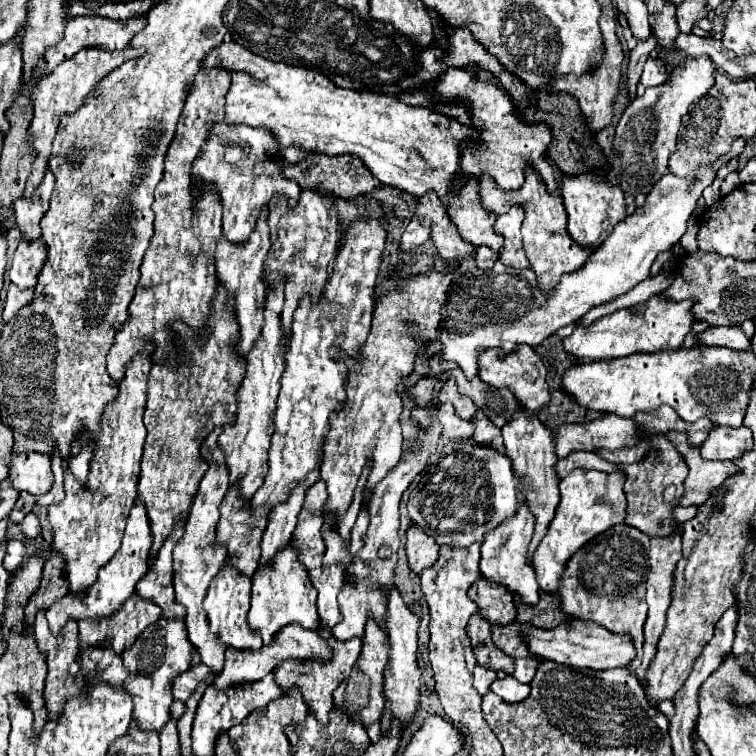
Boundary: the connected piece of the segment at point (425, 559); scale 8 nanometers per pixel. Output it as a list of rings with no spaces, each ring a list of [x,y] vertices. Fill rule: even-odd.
[[[412,524],[406,530],[406,556],[412,572],[420,574],[424,568],[432,566],[438,558],[438,550],[440,546],[434,542],[432,536],[424,534],[420,526]]]

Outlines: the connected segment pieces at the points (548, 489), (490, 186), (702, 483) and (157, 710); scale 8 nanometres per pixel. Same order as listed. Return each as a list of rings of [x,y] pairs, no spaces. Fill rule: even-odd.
[[[522,408],[512,416],[510,422],[506,422],[506,426],[502,428],[502,438],[506,446],[506,456],[512,460],[512,468],[520,478],[522,496],[526,498],[526,502],[530,502],[530,510],[534,510],[534,516],[536,516],[536,532],[530,542],[530,558],[532,558],[558,506],[558,476],[554,472],[556,454],[554,454],[552,432],[536,416],[526,414],[526,410]]]
[[[526,170],[526,180],[524,180],[522,188],[518,188],[514,192],[498,190],[494,186],[494,182],[490,182],[490,178],[486,178],[486,176],[478,176],[476,182],[478,182],[478,188],[480,188],[478,194],[480,194],[480,200],[482,200],[482,206],[488,212],[494,212],[496,216],[500,216],[514,204],[524,206],[526,218],[524,218],[524,226],[522,226],[522,242],[524,242],[526,256],[530,260],[530,268],[536,272],[540,292],[544,292],[544,294],[554,292],[554,288],[558,286],[558,282],[564,274],[576,272],[594,254],[594,246],[582,246],[568,234],[566,212],[564,212],[564,206],[562,206],[562,198],[556,192],[550,192],[546,188],[540,174],[534,174],[532,170]]]
[[[668,432],[666,438],[676,446],[682,454],[684,462],[688,464],[688,476],[684,480],[684,494],[678,500],[680,506],[698,506],[710,496],[714,488],[720,488],[726,476],[734,474],[738,468],[732,462],[710,462],[700,456],[700,450],[690,446],[686,434],[682,432]],[[692,494],[692,496],[690,496]]]
[[[158,618],[154,626],[144,630],[142,638],[122,654],[122,662],[128,670],[128,678],[124,682],[124,692],[132,696],[134,702],[134,720],[138,728],[144,732],[160,732],[170,722],[170,706],[174,702],[172,682],[176,676],[186,672],[192,664],[192,646],[186,638],[186,626],[182,618],[166,622],[166,618]]]

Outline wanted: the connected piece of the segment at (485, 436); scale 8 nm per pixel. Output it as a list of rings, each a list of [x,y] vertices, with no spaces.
[[[478,412],[470,422],[472,422],[474,428],[476,428],[474,440],[476,440],[478,444],[488,444],[488,442],[492,442],[496,436],[500,436],[500,428],[494,426],[494,424],[492,424],[486,416],[482,416],[480,412]]]

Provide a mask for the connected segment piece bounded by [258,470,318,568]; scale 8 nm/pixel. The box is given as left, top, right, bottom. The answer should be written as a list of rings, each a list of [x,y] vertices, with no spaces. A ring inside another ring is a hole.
[[[318,470],[310,472],[306,476],[306,480],[300,482],[300,486],[296,486],[292,490],[288,502],[284,502],[276,510],[272,510],[268,528],[264,530],[262,556],[260,556],[258,566],[262,566],[262,568],[264,568],[264,564],[268,566],[270,564],[268,560],[272,560],[292,540],[292,532],[294,532],[294,526],[296,526],[296,516],[298,516],[298,512],[302,508],[302,502],[304,502],[304,492],[314,480],[318,480]]]

